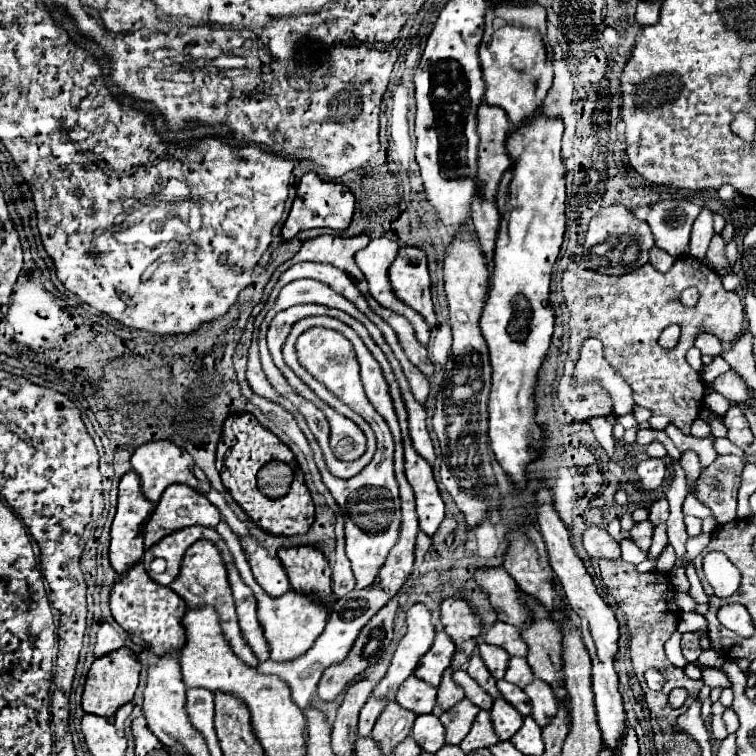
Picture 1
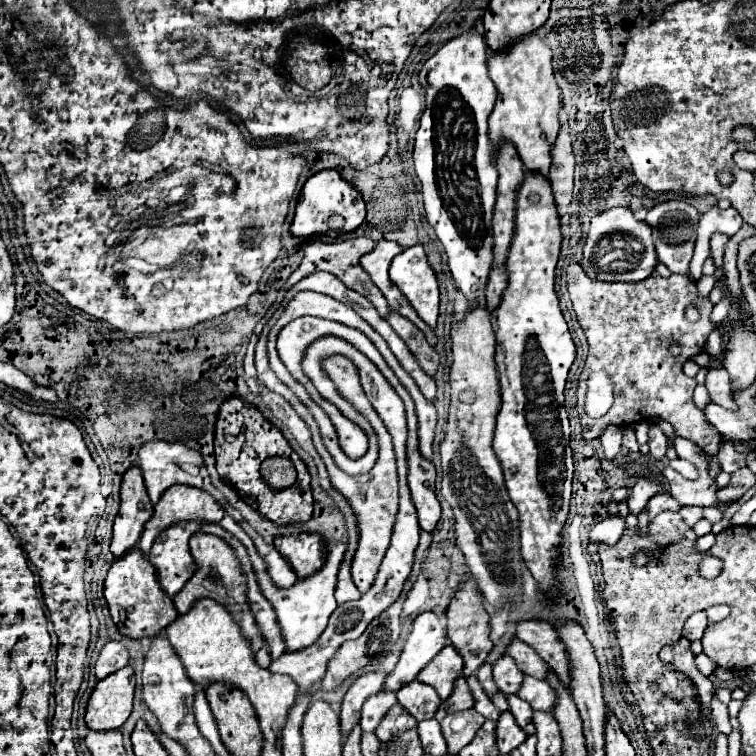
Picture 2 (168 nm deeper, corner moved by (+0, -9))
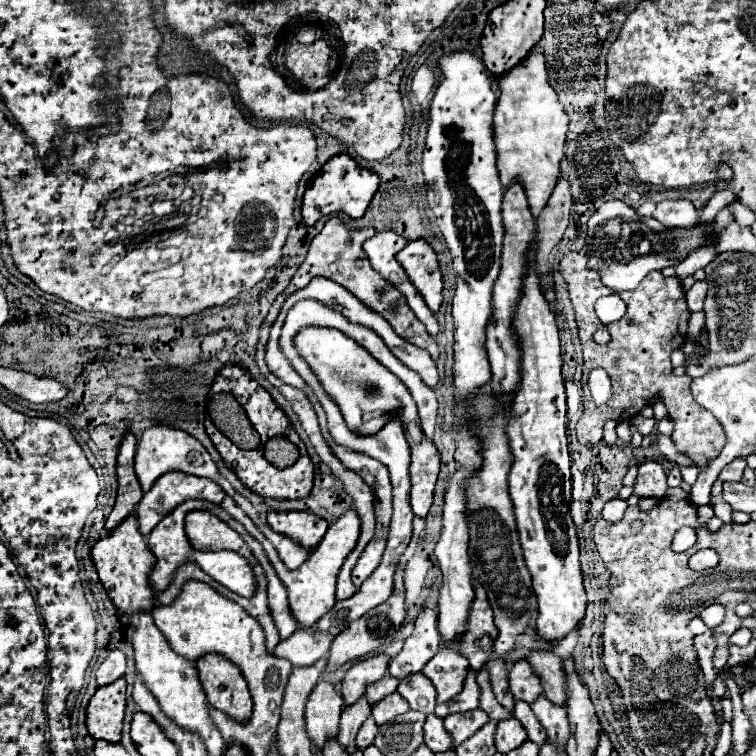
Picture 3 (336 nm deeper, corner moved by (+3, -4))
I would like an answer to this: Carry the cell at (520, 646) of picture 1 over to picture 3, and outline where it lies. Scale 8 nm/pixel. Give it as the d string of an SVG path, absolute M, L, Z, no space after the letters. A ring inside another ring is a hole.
M531 652L527 662L537 668L537 676L545 684L545 698L555 706L565 706L567 702L567 676L563 670L563 662L553 652Z

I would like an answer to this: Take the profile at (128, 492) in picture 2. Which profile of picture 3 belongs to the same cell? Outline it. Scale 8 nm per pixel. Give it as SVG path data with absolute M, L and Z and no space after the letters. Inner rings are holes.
M127 432L121 440L121 446L119 446L119 454L117 454L117 480L119 480L119 492L117 492L117 500L115 500L115 506L107 518L107 524L105 528L111 530L115 528L117 524L121 524L133 510L135 506L139 504L141 496L143 496L143 490L141 490L141 484L135 476L135 470L133 470L133 456L135 456L135 444L137 444L137 438L135 434Z

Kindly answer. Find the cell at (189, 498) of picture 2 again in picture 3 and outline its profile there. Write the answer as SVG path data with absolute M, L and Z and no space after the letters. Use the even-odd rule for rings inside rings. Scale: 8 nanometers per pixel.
M169 472L169 474L163 474L157 478L157 482L153 484L153 488L141 498L141 502L137 504L137 516L139 516L139 530L141 534L147 538L149 532L181 502L185 500L191 500L191 498L199 498L199 500L209 500L213 504L221 504L221 500L225 498L225 492L223 488L209 480L209 478L197 478L197 476L191 476L191 474L181 474L181 472Z

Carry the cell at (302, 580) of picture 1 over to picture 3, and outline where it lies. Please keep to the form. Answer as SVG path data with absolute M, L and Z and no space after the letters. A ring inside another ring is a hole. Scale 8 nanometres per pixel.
M267 510L267 522L273 530L289 536L291 540L301 542L307 548L317 546L317 542L321 542L321 538L327 532L327 522L311 512L299 512L299 510L291 510L291 512L277 512L277 510Z

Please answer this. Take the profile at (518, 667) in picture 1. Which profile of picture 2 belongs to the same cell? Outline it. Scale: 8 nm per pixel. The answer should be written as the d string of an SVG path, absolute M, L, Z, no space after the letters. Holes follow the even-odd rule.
M524 675L524 681L522 681L520 691L516 695L520 699L528 701L532 709L540 709L540 711L552 711L554 701L556 701L554 689L546 681L540 681L530 675Z

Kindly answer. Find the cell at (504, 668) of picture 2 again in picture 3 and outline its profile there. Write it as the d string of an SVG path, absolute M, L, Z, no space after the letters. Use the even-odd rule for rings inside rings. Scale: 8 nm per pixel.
M527 660L515 662L509 670L509 688L517 700L523 700L527 704L533 704L543 694L541 680Z

